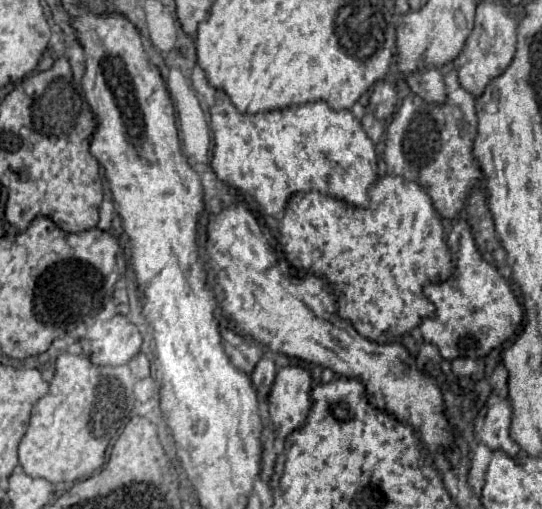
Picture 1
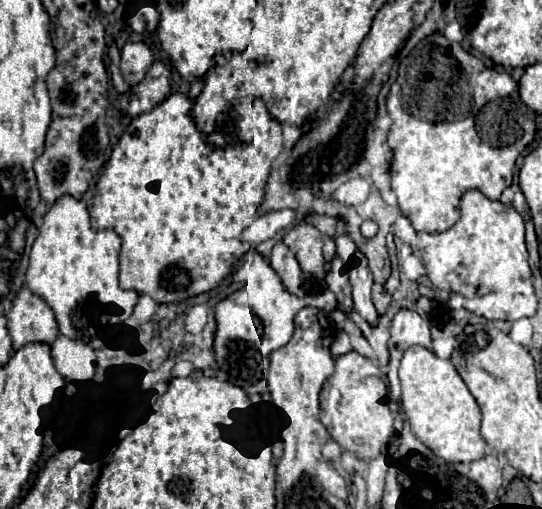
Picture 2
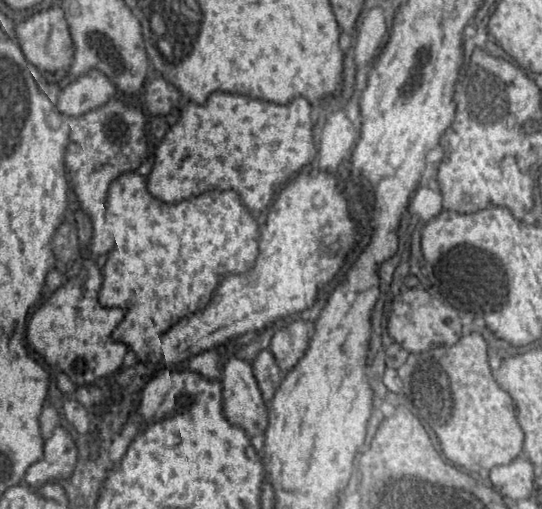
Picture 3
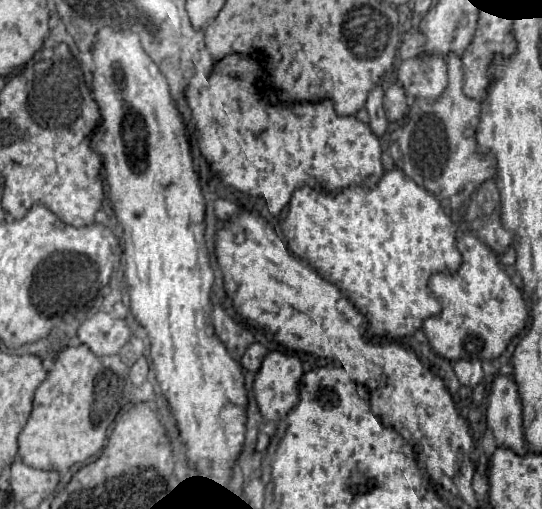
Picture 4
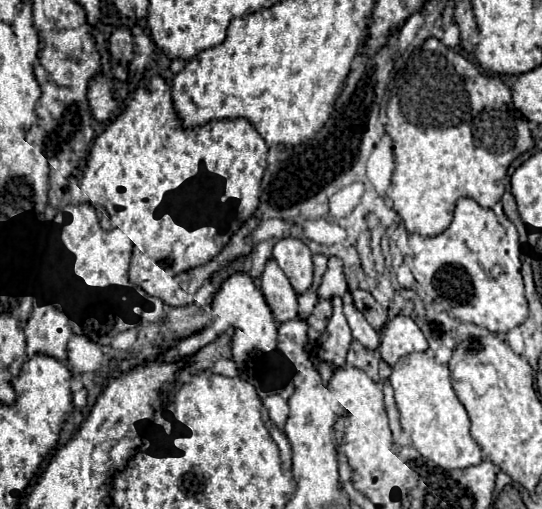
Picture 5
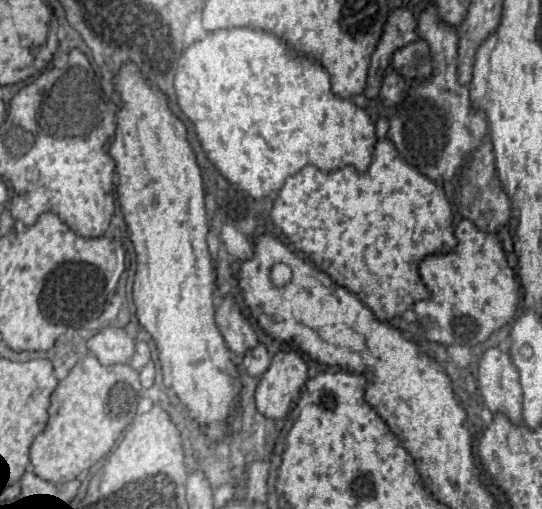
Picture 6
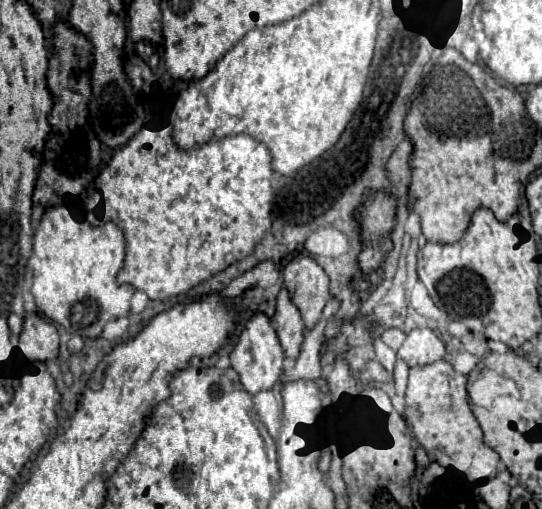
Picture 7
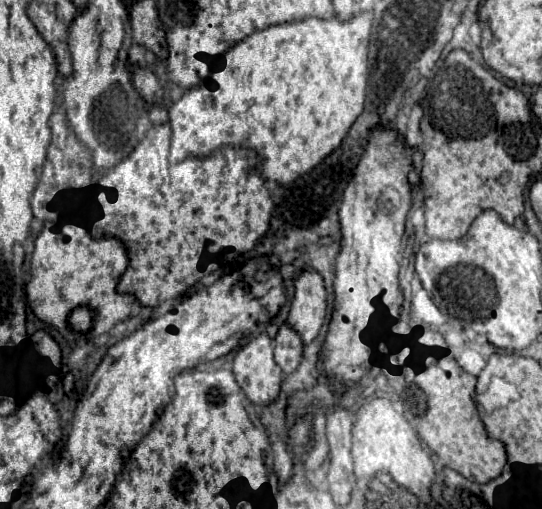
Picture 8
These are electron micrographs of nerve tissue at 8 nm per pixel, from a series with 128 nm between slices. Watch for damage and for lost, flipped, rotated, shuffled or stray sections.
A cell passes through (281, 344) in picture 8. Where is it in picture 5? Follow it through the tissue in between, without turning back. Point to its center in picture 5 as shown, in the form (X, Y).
(274, 285)

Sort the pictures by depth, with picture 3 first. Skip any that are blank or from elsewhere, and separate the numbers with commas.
3, 1, 4, 6, 8, 7, 5, 2

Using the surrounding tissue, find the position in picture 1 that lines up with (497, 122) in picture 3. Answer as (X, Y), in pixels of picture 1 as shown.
(38, 137)

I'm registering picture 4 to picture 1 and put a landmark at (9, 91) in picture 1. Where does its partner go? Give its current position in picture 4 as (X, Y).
(3, 81)

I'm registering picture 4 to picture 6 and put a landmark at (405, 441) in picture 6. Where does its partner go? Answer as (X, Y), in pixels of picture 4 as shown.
(411, 451)

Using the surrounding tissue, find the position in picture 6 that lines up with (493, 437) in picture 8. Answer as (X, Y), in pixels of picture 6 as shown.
(48, 437)

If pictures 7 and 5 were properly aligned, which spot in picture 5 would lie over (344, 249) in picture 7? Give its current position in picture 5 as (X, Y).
(332, 238)

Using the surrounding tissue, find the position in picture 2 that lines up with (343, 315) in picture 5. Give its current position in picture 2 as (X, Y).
(354, 308)

